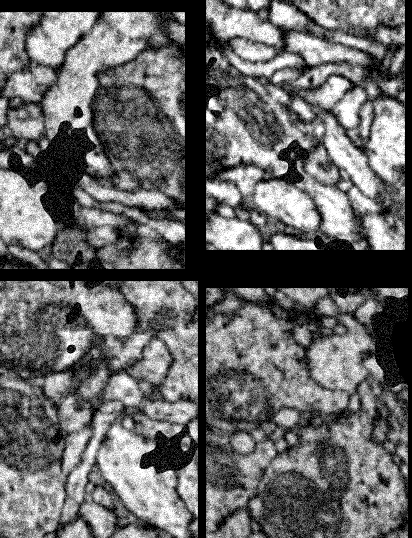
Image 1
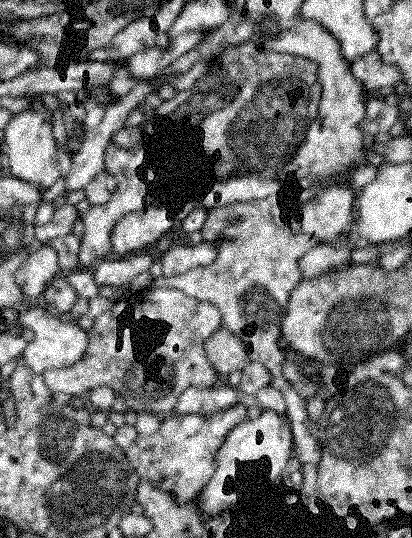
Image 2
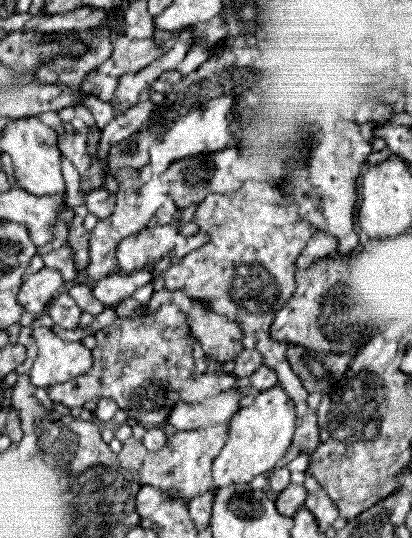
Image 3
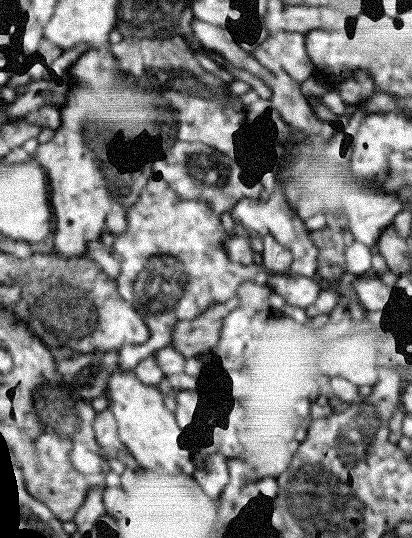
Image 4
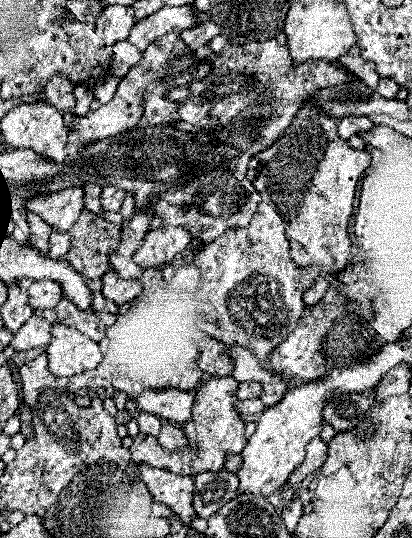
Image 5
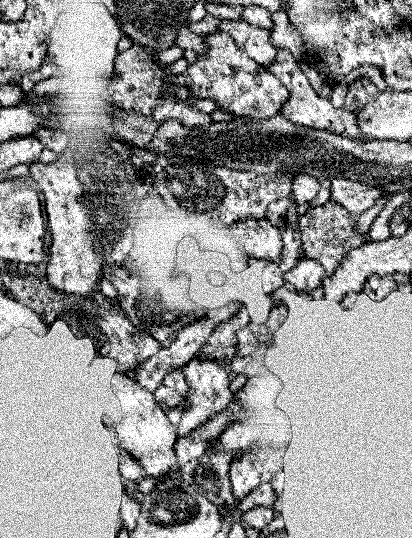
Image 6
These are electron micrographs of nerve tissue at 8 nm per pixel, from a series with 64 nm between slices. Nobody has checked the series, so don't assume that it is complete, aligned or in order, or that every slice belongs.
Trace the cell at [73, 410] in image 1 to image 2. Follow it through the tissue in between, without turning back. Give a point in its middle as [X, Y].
[315, 408]

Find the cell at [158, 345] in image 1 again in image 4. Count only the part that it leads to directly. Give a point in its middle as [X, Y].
[192, 339]

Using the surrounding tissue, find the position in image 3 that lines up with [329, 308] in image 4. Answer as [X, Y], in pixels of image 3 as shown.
[82, 308]

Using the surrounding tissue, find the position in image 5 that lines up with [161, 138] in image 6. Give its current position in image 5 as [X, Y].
[240, 128]

